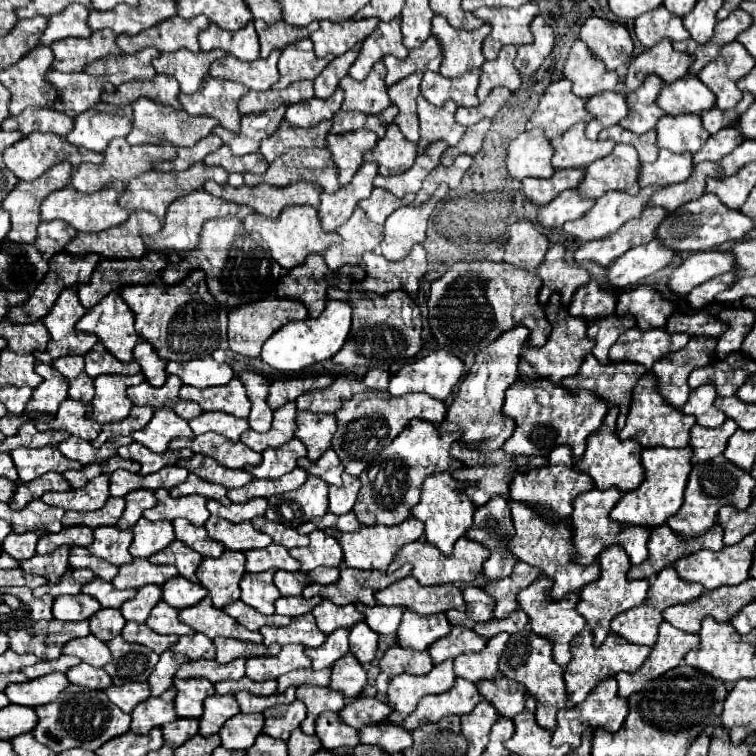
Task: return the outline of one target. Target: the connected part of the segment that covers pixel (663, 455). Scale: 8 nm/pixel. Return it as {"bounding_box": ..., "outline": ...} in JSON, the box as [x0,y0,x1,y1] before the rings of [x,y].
{"bounding_box":[612,448,692,526],"outline":[[[646,448],[642,452],[642,464],[646,468],[646,478],[644,482],[630,492],[624,492],[620,502],[612,510],[612,520],[622,522],[622,524],[634,524],[634,526],[658,526],[664,524],[670,516],[678,512],[682,506],[682,496],[686,488],[688,474],[692,470],[692,448],[682,448],[682,450],[668,450],[668,448]]]}

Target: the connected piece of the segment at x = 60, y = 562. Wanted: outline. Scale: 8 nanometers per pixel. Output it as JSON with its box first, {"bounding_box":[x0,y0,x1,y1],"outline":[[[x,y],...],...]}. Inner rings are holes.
{"bounding_box":[20,546,70,582],"outline":[[[62,546],[62,548],[54,550],[52,554],[34,556],[30,560],[24,560],[20,564],[20,568],[26,574],[38,574],[38,576],[48,578],[50,582],[58,582],[62,578],[62,574],[68,570],[68,554],[70,554],[70,548]]]}

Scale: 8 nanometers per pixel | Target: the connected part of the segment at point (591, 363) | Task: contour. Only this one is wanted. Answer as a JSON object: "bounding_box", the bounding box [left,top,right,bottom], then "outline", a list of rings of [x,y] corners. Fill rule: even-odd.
{"bounding_box":[562,354,646,430],"outline":[[[588,354],[578,374],[562,380],[562,386],[568,390],[584,388],[598,394],[608,404],[618,404],[620,408],[618,430],[622,430],[628,410],[630,410],[630,402],[632,402],[632,388],[644,372],[646,368],[642,368],[642,364],[632,364],[632,362],[600,364],[594,358],[594,354]]]}

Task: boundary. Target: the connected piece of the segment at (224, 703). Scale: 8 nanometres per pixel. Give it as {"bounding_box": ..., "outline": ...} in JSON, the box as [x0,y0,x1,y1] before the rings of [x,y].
{"bounding_box":[200,696,240,736],"outline":[[[210,696],[204,700],[204,714],[200,718],[200,734],[210,736],[216,734],[224,722],[240,712],[234,696]]]}

